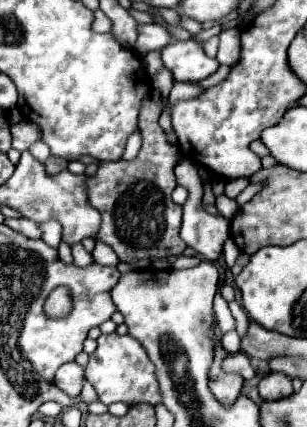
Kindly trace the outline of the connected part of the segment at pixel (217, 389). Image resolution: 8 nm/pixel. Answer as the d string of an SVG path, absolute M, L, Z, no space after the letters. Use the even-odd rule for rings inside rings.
M217 341L215 361L213 361L211 371L209 371L209 389L213 391L213 395L219 399L219 403L223 407L231 407L237 401L239 393L241 393L243 377L233 375L233 373L223 373L223 369L221 369L223 357L227 357L227 353L223 351L221 343Z

